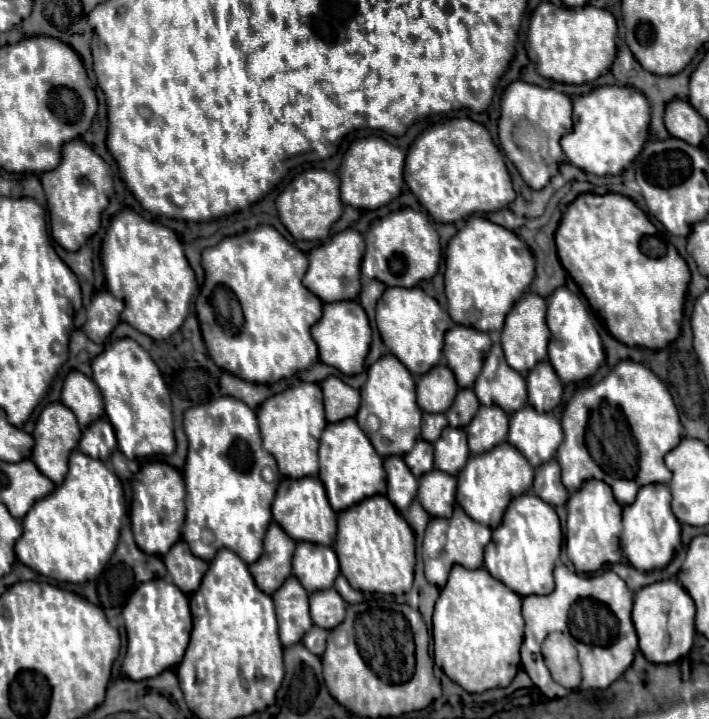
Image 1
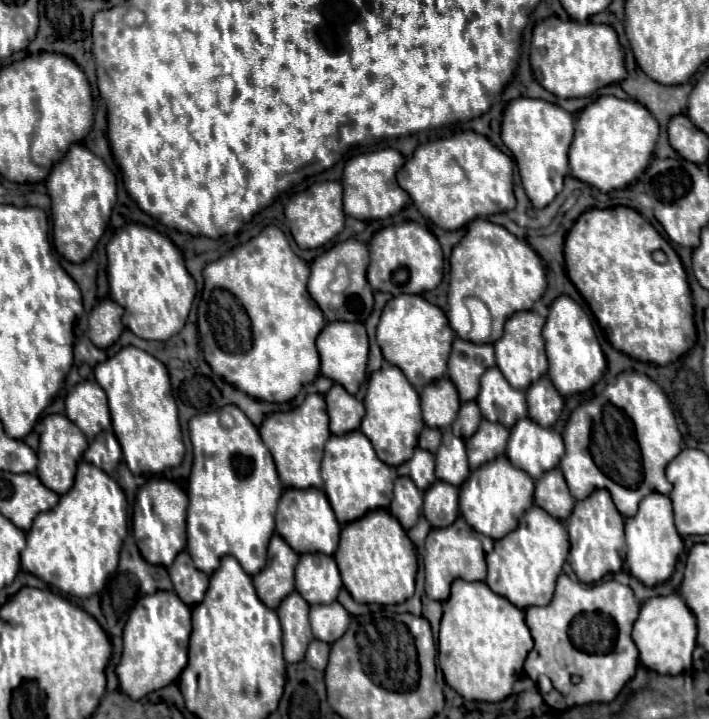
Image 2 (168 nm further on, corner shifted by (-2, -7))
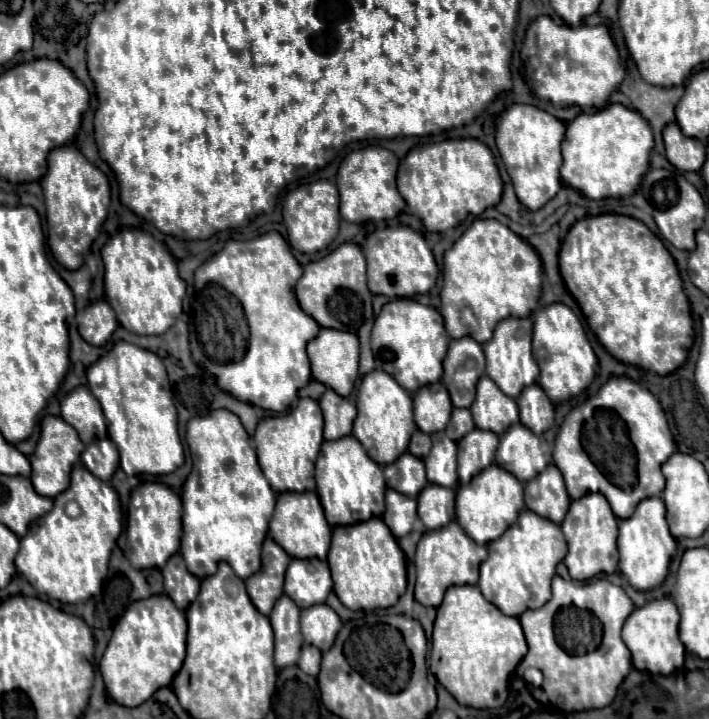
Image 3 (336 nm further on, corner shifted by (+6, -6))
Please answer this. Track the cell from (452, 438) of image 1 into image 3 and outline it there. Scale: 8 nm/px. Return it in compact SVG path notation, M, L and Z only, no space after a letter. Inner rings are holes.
M435 433L431 453L423 459L427 467L429 483L455 489L459 483L457 475L457 447L445 433Z

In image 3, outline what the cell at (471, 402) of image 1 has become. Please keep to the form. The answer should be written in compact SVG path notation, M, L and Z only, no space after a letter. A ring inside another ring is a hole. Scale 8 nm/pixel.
M455 409L451 413L451 423L447 425L445 433L449 439L459 441L467 431L473 431L473 429L475 429L475 423L471 417L471 411L469 409Z

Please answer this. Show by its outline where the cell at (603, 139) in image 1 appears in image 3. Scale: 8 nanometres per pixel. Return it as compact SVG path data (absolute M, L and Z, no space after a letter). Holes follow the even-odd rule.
M613 103L595 113L579 113L571 123L567 123L567 133L561 143L561 179L565 185L581 191L589 199L627 197L635 193L647 173L651 149L651 127L635 109Z

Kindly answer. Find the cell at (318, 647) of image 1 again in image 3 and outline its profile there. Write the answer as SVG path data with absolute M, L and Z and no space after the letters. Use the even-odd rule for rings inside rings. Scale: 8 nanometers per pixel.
M303 645L301 649L301 657L299 657L299 663L297 663L303 671L307 671L309 675L317 677L319 673L319 665L321 665L321 651L317 647L311 647L311 645Z

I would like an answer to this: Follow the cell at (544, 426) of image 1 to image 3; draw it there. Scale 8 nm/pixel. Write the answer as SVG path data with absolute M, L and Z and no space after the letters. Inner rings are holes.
M515 423L501 435L497 463L525 483L551 463L551 451L551 445L543 437Z

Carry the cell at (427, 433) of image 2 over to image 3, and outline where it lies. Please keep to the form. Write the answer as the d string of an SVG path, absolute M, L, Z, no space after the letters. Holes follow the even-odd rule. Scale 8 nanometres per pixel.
M415 431L411 441L409 441L409 451L423 459L431 451L431 437L427 433L423 433L423 431Z

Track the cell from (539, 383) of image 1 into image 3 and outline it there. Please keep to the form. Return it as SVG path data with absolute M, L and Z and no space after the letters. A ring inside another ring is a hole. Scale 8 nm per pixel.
M537 383L525 387L517 397L517 403L519 403L521 423L531 431L535 431L535 435L541 435L553 425L555 407Z

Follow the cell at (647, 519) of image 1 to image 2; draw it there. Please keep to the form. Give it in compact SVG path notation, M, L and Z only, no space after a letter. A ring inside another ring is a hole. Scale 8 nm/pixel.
M653 492L641 500L637 516L625 520L625 542L627 542L625 564L631 576L635 576L645 586L655 586L671 578L677 564L677 556L683 552L683 540L673 524L669 496Z

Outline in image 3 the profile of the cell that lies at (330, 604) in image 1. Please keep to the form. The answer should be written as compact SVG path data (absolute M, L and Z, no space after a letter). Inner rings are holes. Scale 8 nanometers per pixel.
M315 605L301 611L301 633L305 643L327 651L341 627L339 615L329 605Z

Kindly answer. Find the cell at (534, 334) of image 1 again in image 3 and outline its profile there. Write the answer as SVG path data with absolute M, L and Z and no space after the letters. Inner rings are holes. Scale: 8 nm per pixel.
M507 317L497 323L491 343L487 341L483 345L483 351L487 357L487 375L491 375L491 379L495 379L495 383L499 383L499 389L507 391L507 395L511 395L513 399L519 395L519 391L523 387L535 383L539 377L539 367L537 367L537 363L533 359L533 351L531 351L531 331L533 331L531 319Z

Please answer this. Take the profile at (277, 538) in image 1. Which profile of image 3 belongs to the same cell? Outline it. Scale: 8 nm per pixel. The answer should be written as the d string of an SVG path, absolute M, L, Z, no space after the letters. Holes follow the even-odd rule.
M267 537L263 543L263 563L261 569L245 579L247 593L255 607L263 613L269 615L275 599L283 595L283 579L285 579L285 569L291 561L291 557L271 539Z

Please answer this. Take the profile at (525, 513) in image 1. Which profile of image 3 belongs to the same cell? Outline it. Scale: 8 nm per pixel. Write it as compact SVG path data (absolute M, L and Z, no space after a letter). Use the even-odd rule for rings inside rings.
M523 509L517 523L487 547L489 557L481 563L481 577L477 585L489 603L505 615L519 617L523 611L539 609L547 603L547 599L551 599L551 579L555 575L555 567L567 553L567 541L557 523L535 515L531 509Z

